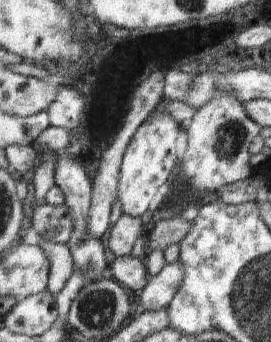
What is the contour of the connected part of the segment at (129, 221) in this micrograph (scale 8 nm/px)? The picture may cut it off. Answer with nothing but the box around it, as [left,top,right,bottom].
[110,214,146,258]

